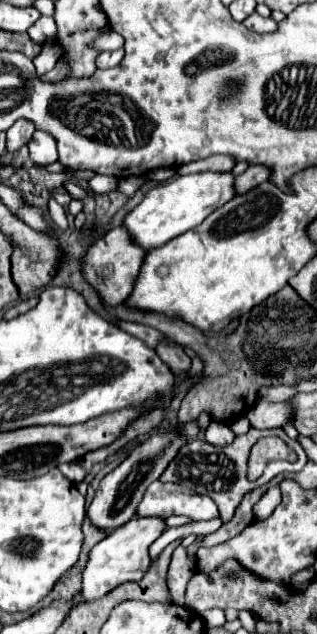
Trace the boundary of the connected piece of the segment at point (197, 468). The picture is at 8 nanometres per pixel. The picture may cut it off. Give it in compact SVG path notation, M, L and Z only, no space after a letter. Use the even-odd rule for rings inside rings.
M251 428L247 434L243 436L237 436L233 440L233 444L229 446L213 446L205 440L193 440L189 444L185 444L177 458L167 466L167 470L161 474L161 482L175 482L175 484L181 484L197 494L205 494L205 496L211 496L215 500L215 504L219 506L219 514L221 514L221 520L223 522L229 522L229 518L233 518L233 512L235 508L241 504L241 498L251 492L255 488L255 484L251 484L247 480L247 458L249 458L249 450L253 448L253 444L259 440L259 438L265 438L265 436L279 436L287 442L287 446L295 448L295 450L301 450L301 446L297 446L295 440L291 440L281 428L273 428L273 430L257 430L257 428Z

